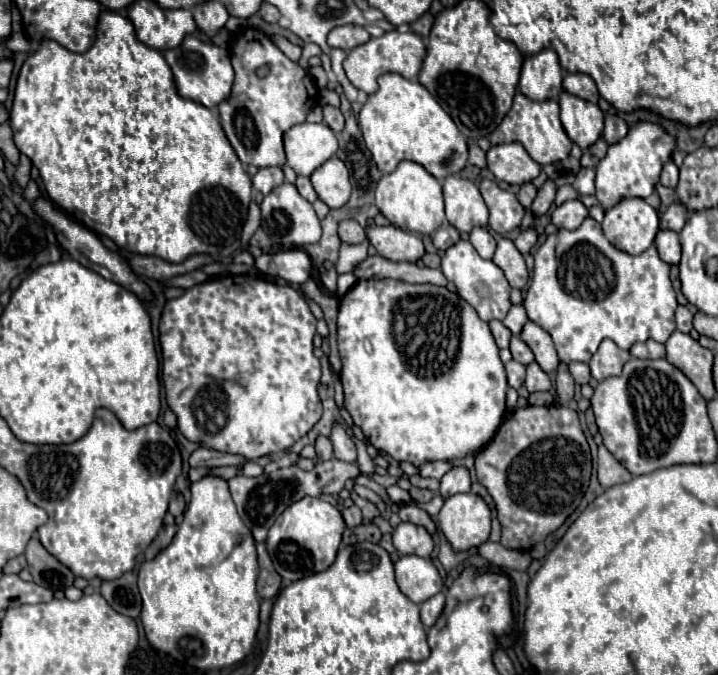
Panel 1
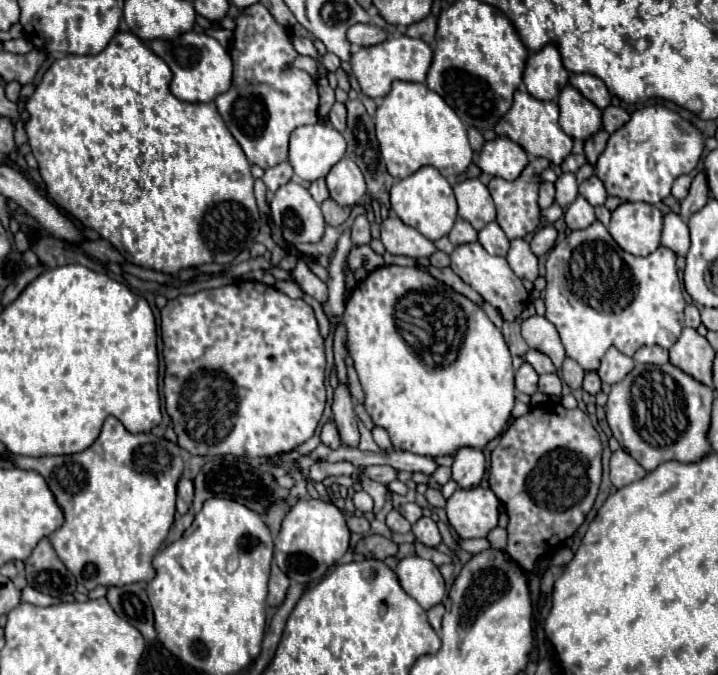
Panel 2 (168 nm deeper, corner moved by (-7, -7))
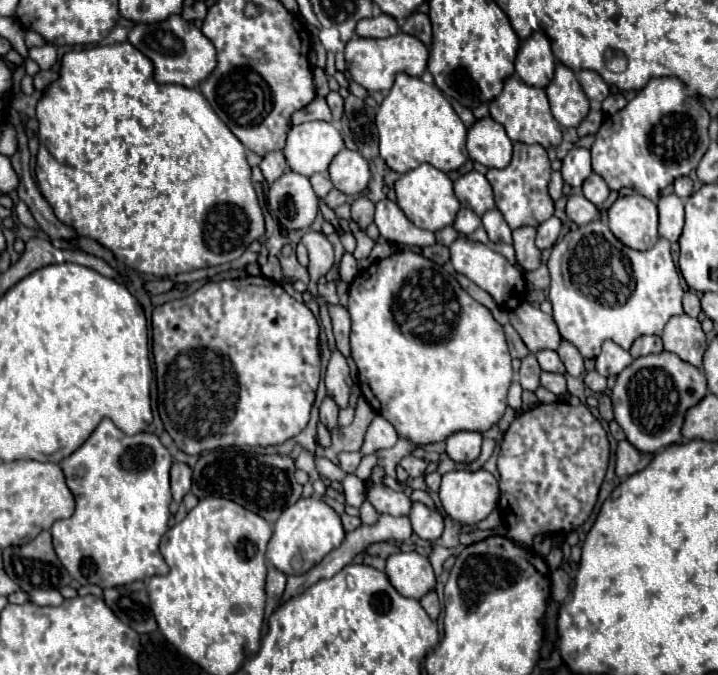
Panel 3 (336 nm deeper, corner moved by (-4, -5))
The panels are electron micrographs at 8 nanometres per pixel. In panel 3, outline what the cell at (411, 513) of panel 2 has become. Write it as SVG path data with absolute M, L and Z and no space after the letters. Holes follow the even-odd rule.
M375 466L371 476L369 476L367 500L375 506L375 510L379 514L391 514L391 516L409 514L409 508L411 508L409 496L403 492L395 492L389 486L385 486L383 478L385 478L385 470L381 466Z

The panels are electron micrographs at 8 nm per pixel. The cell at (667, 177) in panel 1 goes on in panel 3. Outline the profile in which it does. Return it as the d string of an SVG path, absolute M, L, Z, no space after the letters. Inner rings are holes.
M681 176L673 182L673 190L679 198L687 198L693 192L693 180L689 176Z

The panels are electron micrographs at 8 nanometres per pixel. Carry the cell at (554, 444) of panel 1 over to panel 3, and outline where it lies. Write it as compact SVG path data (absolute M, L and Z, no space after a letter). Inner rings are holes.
M555 402L555 404L537 404L535 408L521 412L503 436L501 454L497 460L497 468L501 474L499 510L507 526L507 538L511 538L521 546L531 546L535 534L571 532L573 528L581 526L589 518L597 502L597 494L603 484L607 466L609 466L609 438L601 422L591 414L587 406L583 404L571 406L567 402Z

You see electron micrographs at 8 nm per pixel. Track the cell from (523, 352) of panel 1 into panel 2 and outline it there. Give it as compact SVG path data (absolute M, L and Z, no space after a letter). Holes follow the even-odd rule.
M528 350L526 352L526 356L524 356L524 360L538 372L538 374L546 374L546 372L556 372L556 368L554 368L554 364L552 364L552 360L546 356L546 354L542 354L542 352L538 352L538 350Z

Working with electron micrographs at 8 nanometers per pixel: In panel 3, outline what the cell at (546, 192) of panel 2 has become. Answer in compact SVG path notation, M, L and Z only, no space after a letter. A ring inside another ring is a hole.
M553 172L551 176L551 182L549 182L549 194L553 196L553 200L559 200L563 196L563 178L561 178L561 172Z

